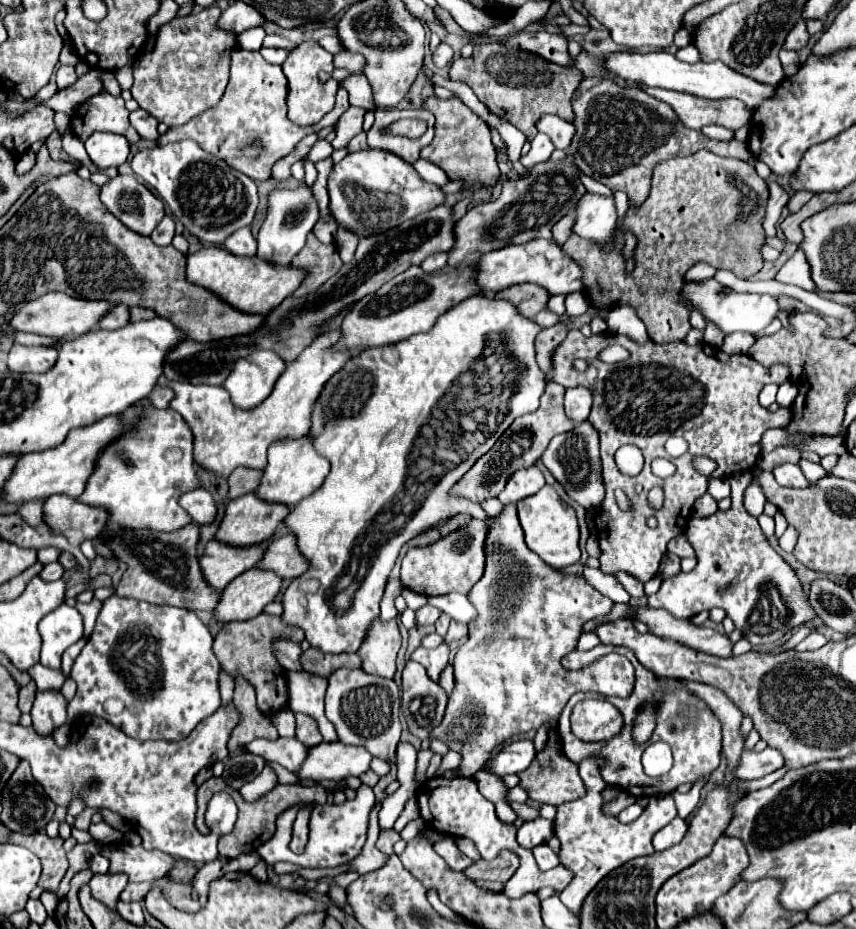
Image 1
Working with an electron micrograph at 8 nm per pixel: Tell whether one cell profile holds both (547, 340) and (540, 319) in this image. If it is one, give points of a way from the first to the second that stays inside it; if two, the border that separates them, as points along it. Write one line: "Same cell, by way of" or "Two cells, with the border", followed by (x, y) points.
Two cells, with the border (543, 329), (554, 327), (560, 321), (560, 317)

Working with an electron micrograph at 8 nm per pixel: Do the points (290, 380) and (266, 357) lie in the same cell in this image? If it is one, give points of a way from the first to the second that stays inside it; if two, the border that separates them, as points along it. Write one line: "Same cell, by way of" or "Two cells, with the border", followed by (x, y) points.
Two cells, with the border (224, 385), (236, 406), (245, 409), (255, 408), (272, 393), (277, 379), (284, 373), (287, 365)

